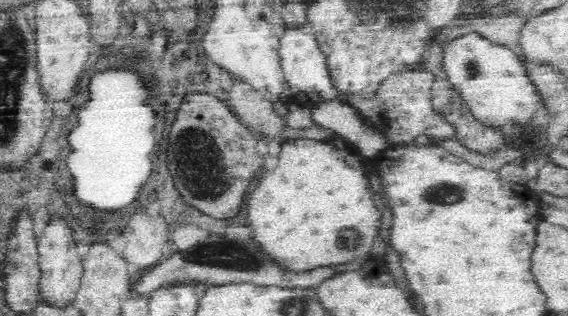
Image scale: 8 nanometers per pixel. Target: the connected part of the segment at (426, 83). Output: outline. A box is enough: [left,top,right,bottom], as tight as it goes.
[340,66,455,147]

